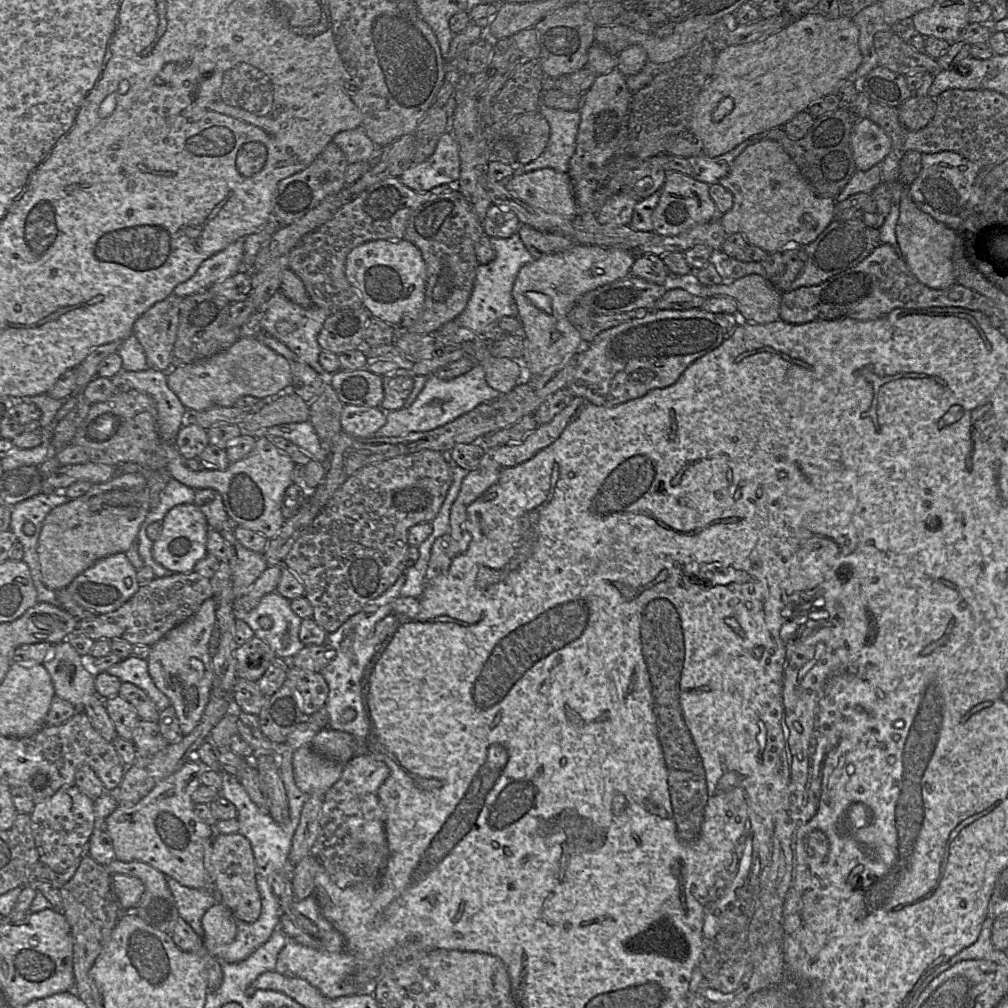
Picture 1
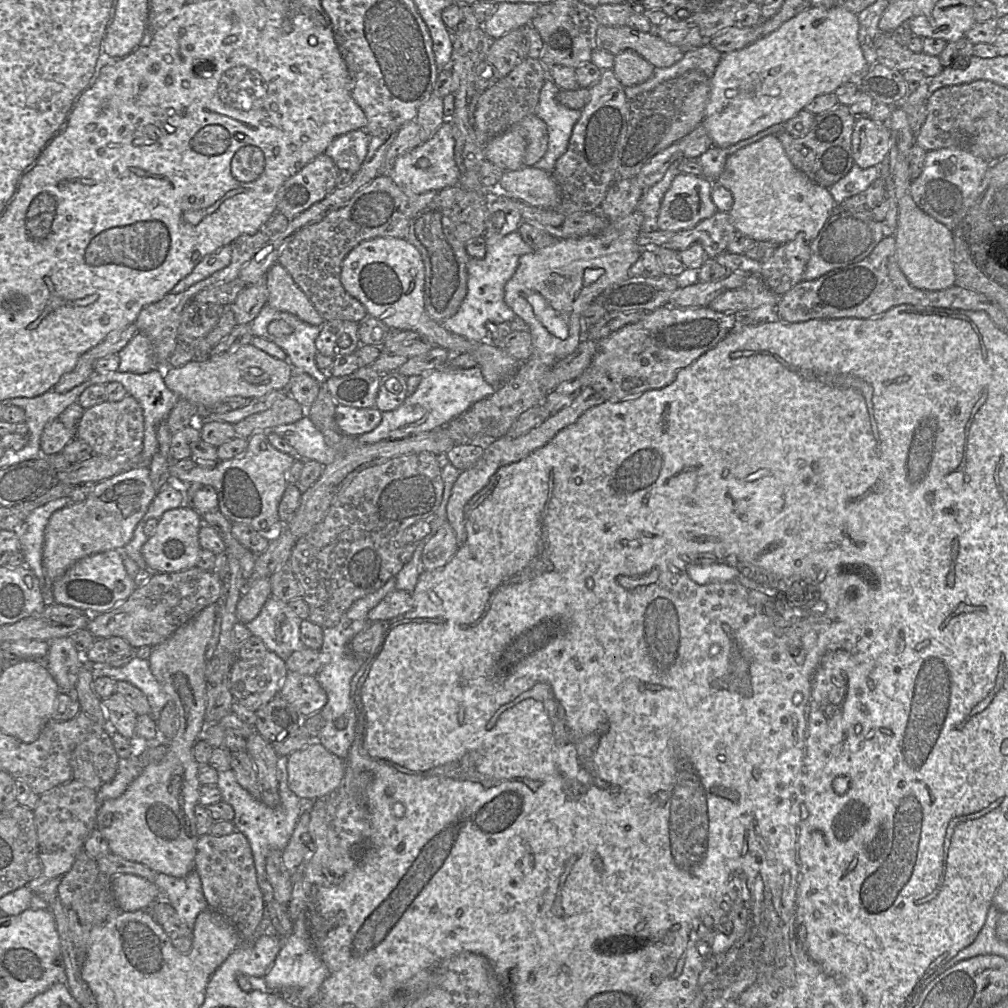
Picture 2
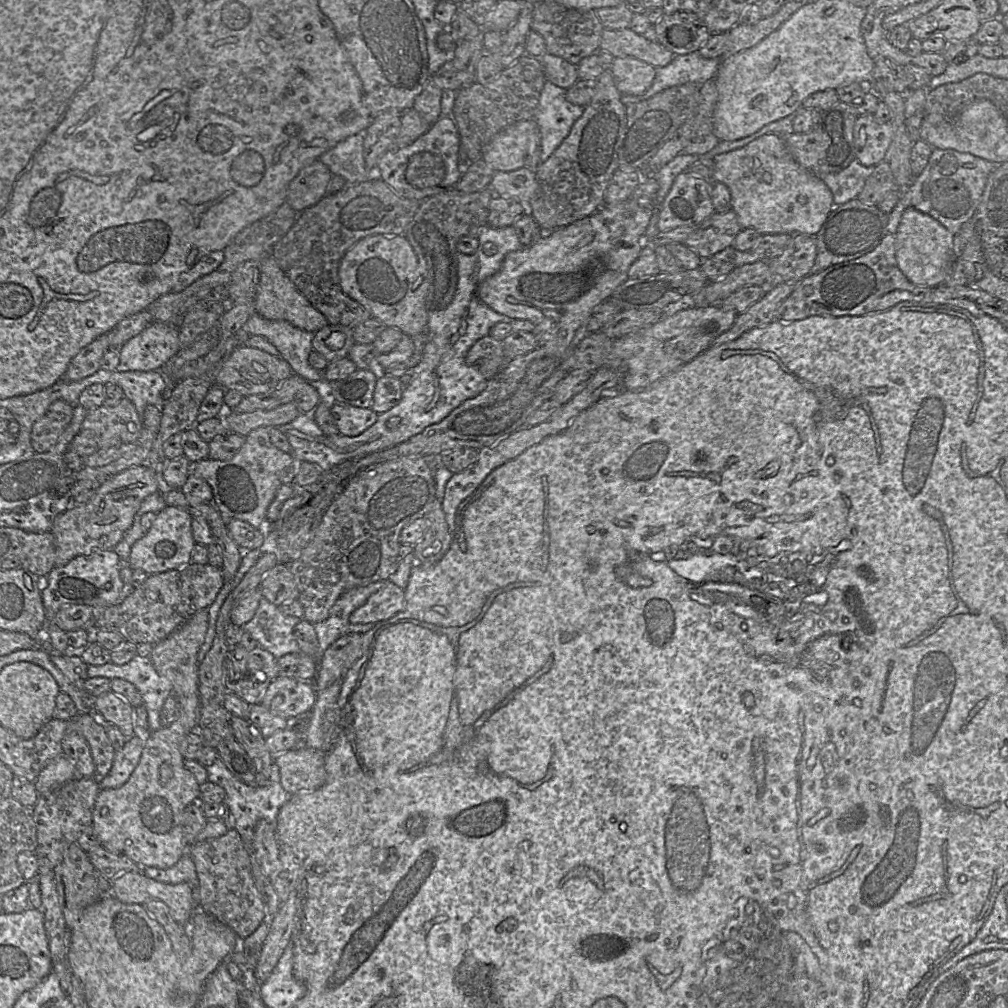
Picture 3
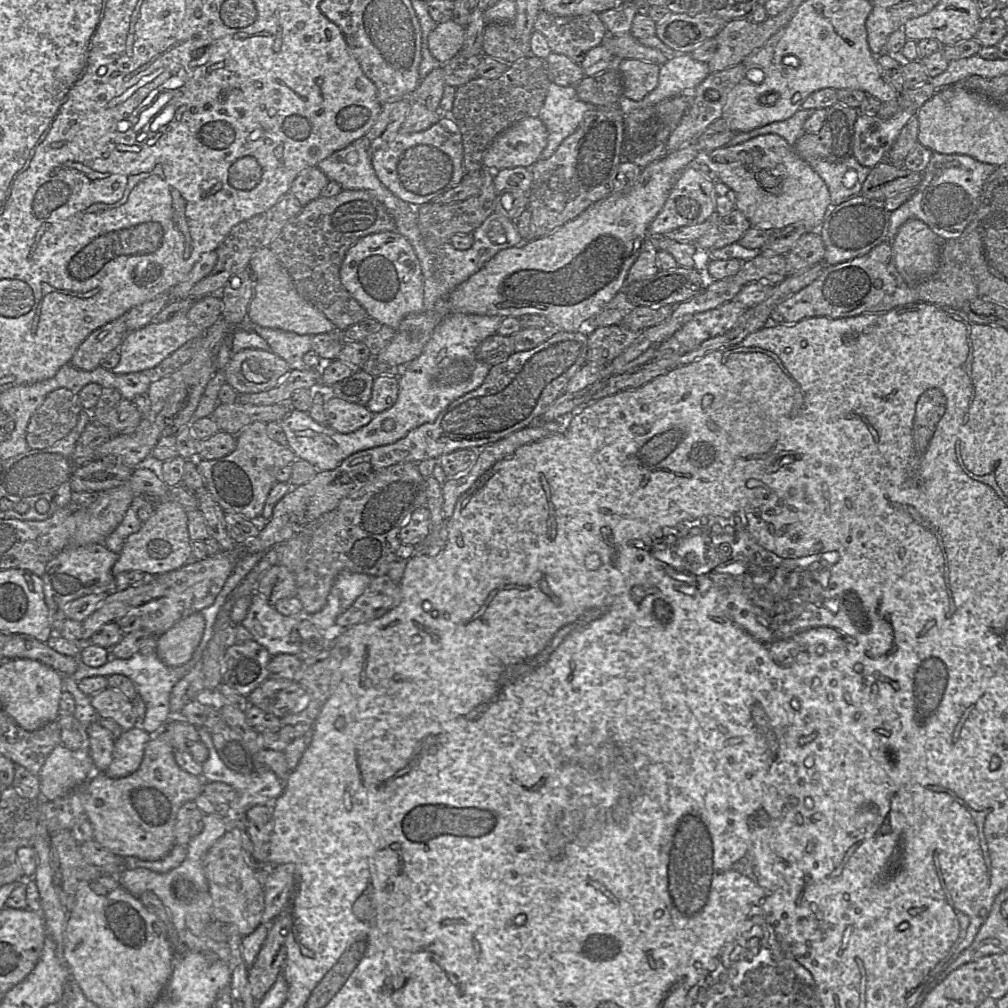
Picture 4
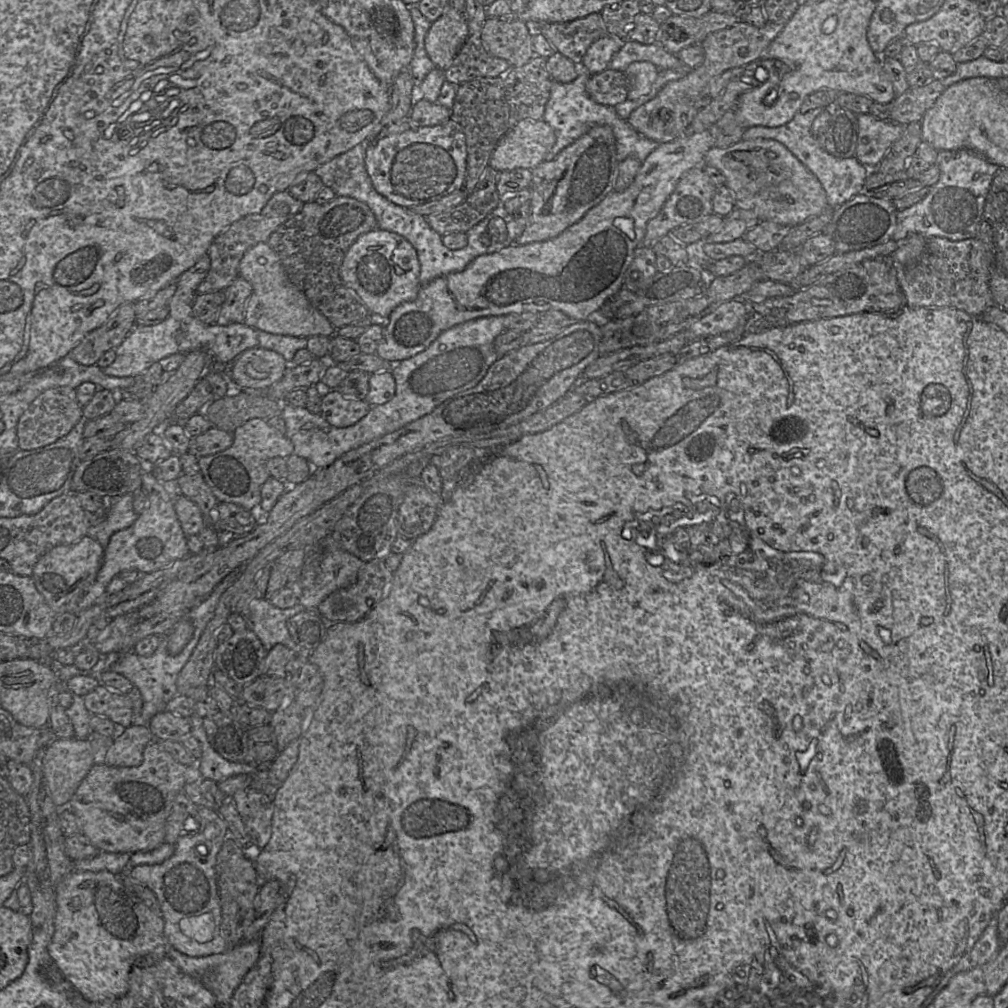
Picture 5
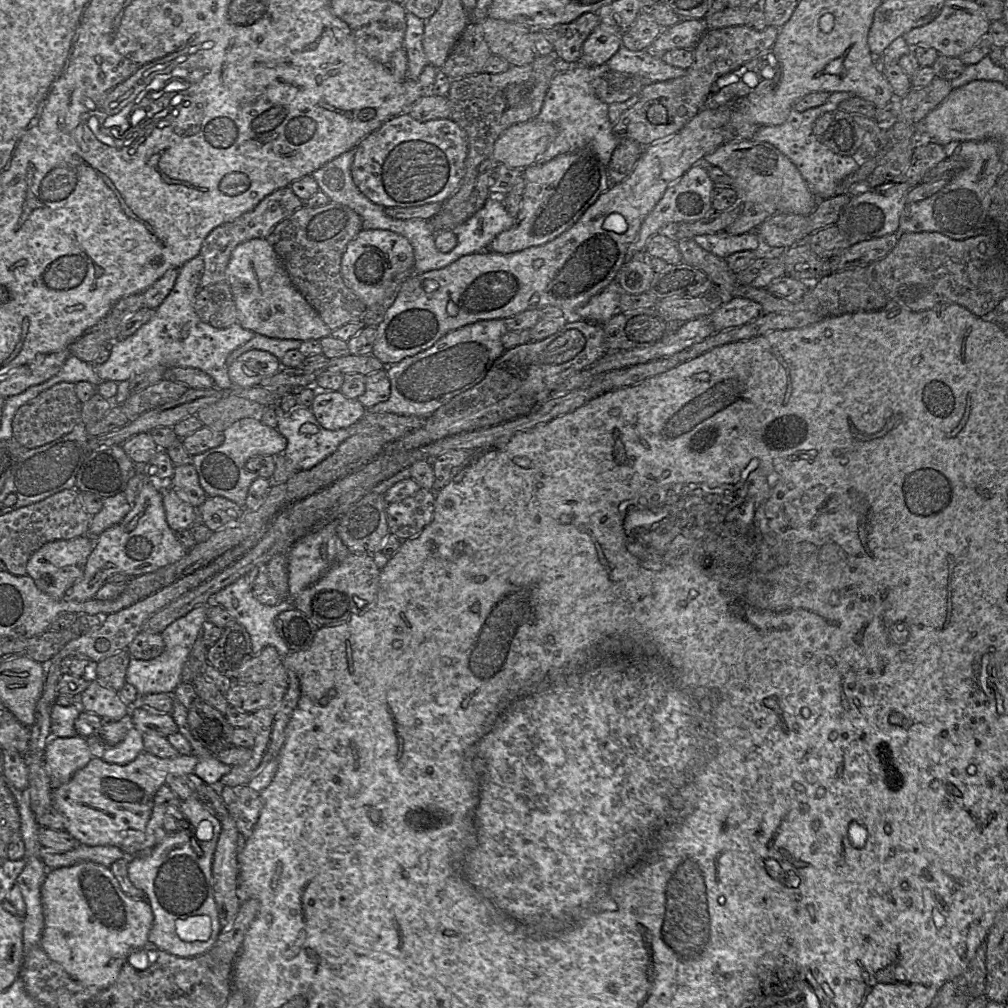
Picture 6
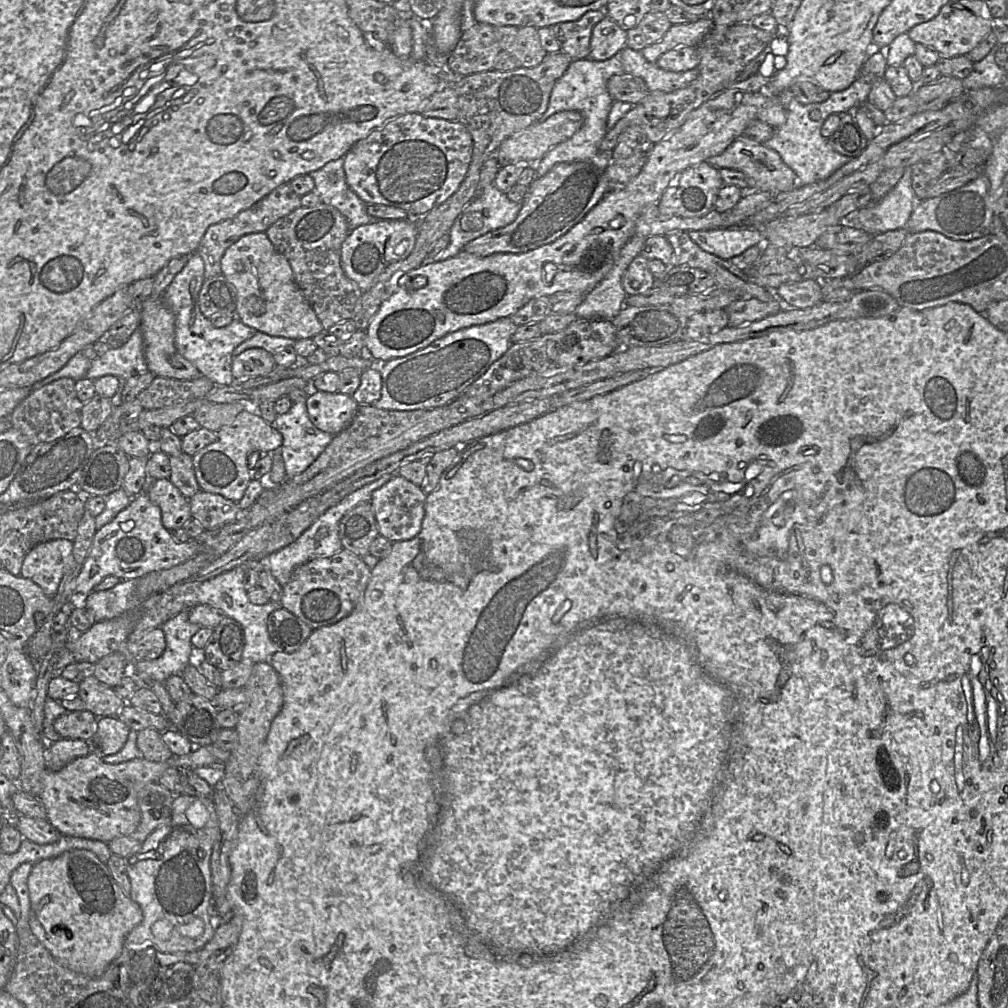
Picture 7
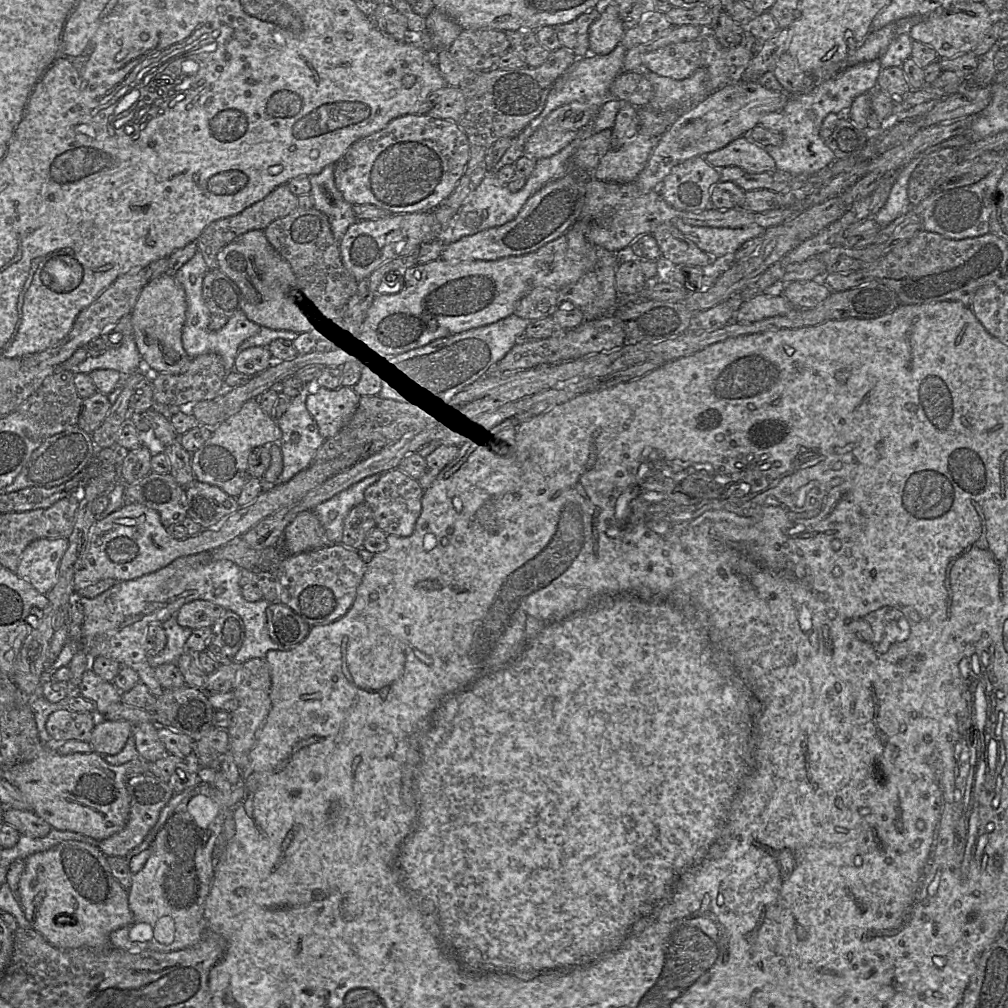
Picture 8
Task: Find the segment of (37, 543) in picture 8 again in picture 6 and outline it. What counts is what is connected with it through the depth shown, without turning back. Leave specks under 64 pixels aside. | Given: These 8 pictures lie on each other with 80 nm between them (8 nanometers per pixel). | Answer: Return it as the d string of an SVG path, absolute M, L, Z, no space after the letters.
M82 535L70 540L46 543L29 558L27 575L34 580L39 590L53 598L62 599L67 590L83 576L88 557L94 549L94 542L89 535Z

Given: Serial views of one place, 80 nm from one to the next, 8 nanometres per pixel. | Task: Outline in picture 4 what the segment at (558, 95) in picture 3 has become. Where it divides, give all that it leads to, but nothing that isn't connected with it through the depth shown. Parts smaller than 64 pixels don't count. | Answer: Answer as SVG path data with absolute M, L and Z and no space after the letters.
M550 82L538 115L548 131L547 145L540 159L550 158L564 139L575 132L586 113L595 107L580 100L574 86L564 87Z

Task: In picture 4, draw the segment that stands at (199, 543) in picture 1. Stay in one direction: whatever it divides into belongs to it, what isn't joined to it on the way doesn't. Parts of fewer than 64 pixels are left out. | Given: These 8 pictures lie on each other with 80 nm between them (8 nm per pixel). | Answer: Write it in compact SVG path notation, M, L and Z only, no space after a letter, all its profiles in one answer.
M178 503L159 504L140 530L131 534L125 541L122 551L112 568L112 574L140 571L159 575L182 568L192 560L191 538L188 532L188 517L185 509Z

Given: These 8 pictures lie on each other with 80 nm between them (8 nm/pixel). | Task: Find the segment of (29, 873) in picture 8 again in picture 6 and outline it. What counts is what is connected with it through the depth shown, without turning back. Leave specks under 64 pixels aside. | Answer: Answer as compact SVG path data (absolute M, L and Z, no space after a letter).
M84 861L68 867L49 869L45 881L41 888L41 900L44 914L44 930L40 941L40 946L47 955L60 964L63 969L79 983L93 988L104 989L112 985L123 966L128 961L128 956L134 950L145 947L149 941L148 936L153 924L153 912L147 900L137 900L122 891L111 870L103 865L94 862Z

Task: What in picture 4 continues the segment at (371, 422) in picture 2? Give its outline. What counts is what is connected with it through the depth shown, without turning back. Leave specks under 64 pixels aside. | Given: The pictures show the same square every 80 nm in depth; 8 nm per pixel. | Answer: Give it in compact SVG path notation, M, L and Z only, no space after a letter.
M335 396L324 401L327 424L339 433L348 434L368 424L373 413L366 405L359 405Z

